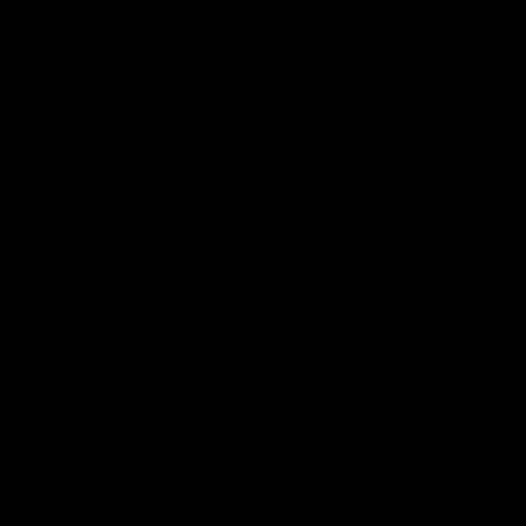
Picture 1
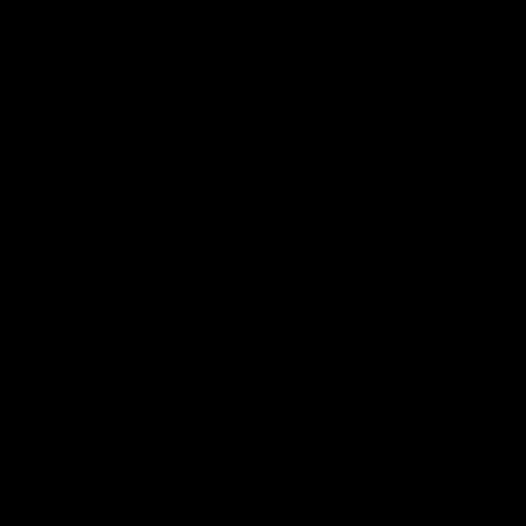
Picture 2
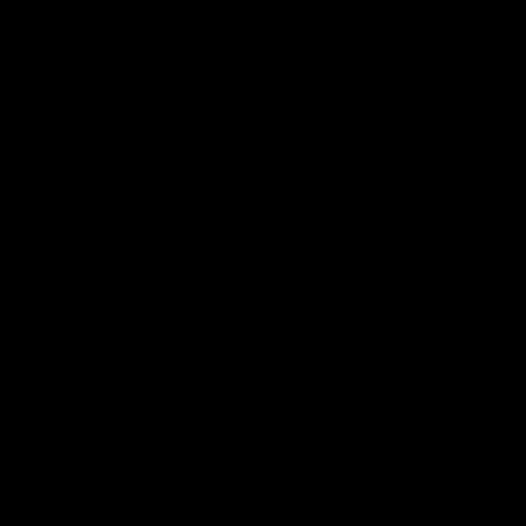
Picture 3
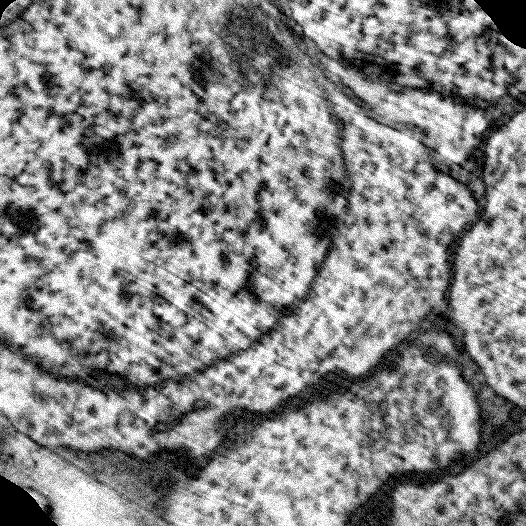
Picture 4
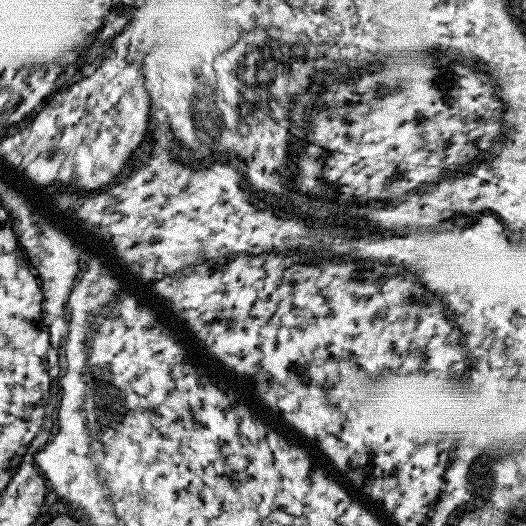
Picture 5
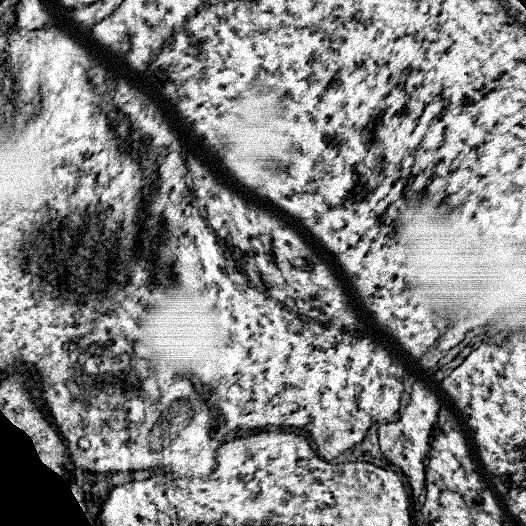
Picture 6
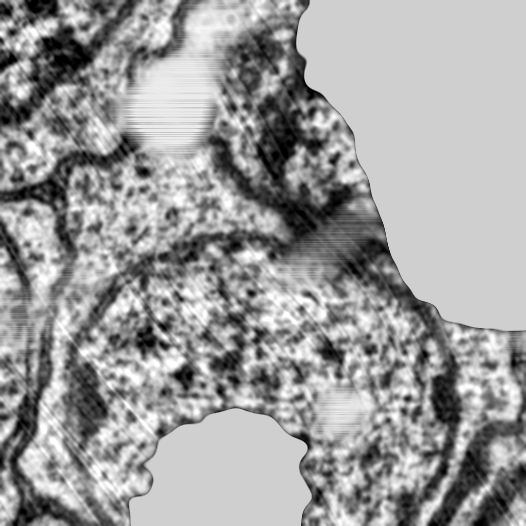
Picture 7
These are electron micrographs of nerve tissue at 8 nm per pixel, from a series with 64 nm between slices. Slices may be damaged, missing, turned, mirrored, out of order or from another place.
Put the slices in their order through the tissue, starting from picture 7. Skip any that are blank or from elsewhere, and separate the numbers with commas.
7, 5, 6, 4

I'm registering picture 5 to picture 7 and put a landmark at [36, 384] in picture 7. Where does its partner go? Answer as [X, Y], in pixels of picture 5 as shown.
[57, 386]

